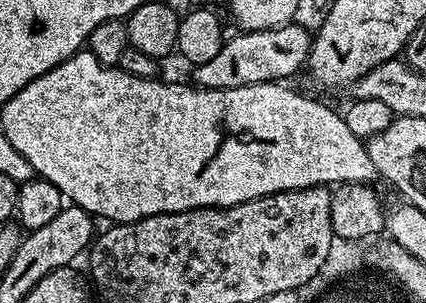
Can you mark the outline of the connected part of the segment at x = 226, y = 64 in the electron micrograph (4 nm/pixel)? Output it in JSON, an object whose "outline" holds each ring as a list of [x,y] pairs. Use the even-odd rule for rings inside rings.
{"outline":[[[289,24],[269,30],[245,30],[236,32],[224,43],[222,52],[217,52],[206,64],[194,67],[191,81],[202,90],[225,90],[242,88],[263,82],[283,83],[291,74],[296,74],[307,63],[312,50],[313,35],[304,26]]]}

